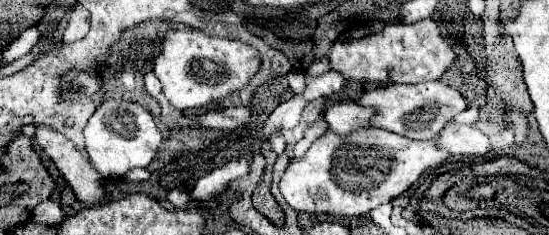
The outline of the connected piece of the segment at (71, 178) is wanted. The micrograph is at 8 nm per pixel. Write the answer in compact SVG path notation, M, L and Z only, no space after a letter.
M40 125L36 129L36 141L54 161L54 165L82 203L92 205L104 199L106 189L102 183L102 175L92 169L90 161L72 145L72 141L46 125Z

